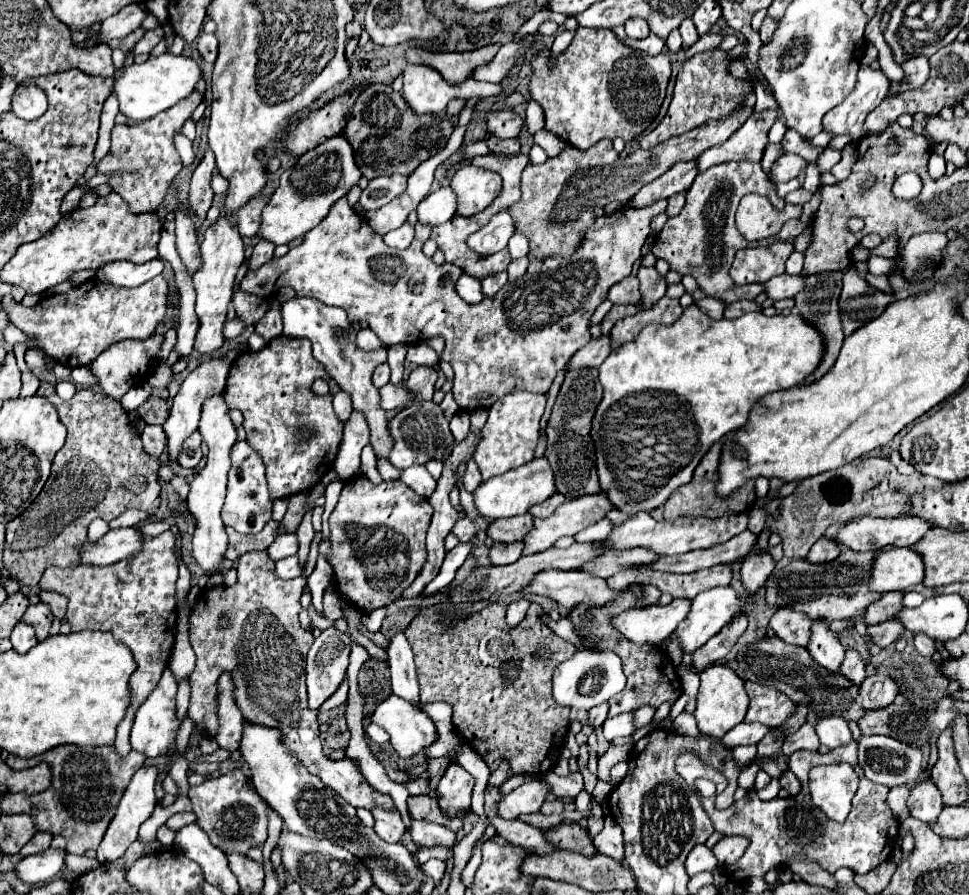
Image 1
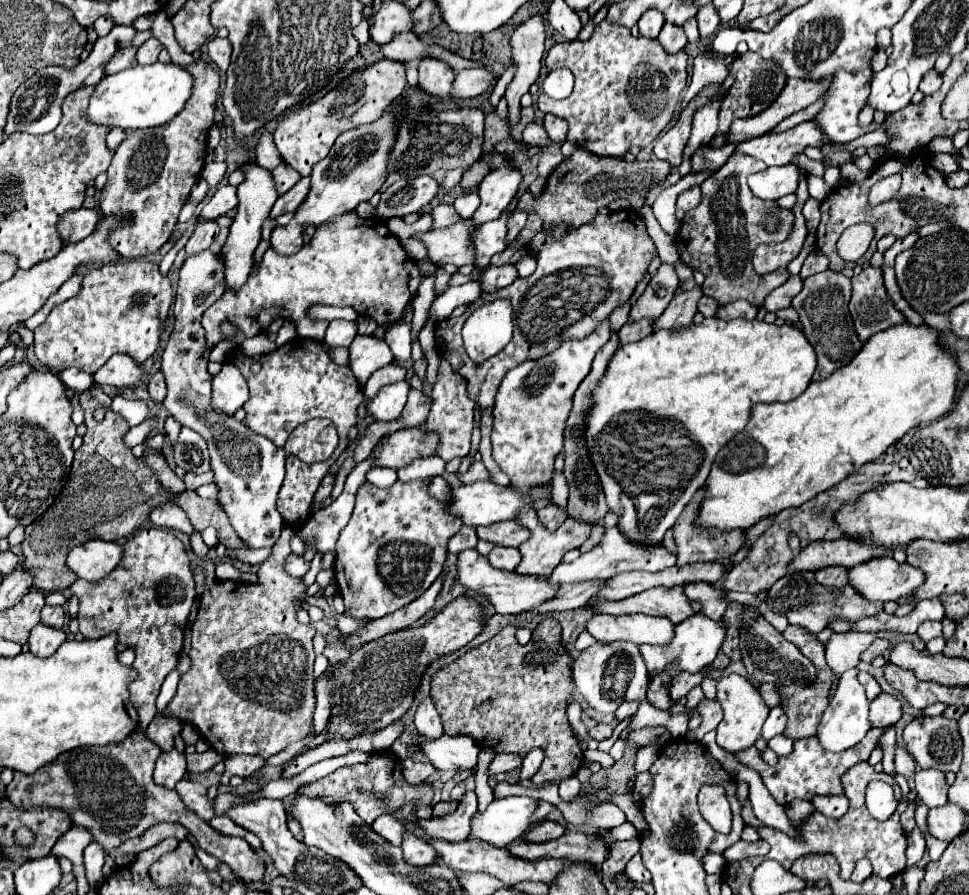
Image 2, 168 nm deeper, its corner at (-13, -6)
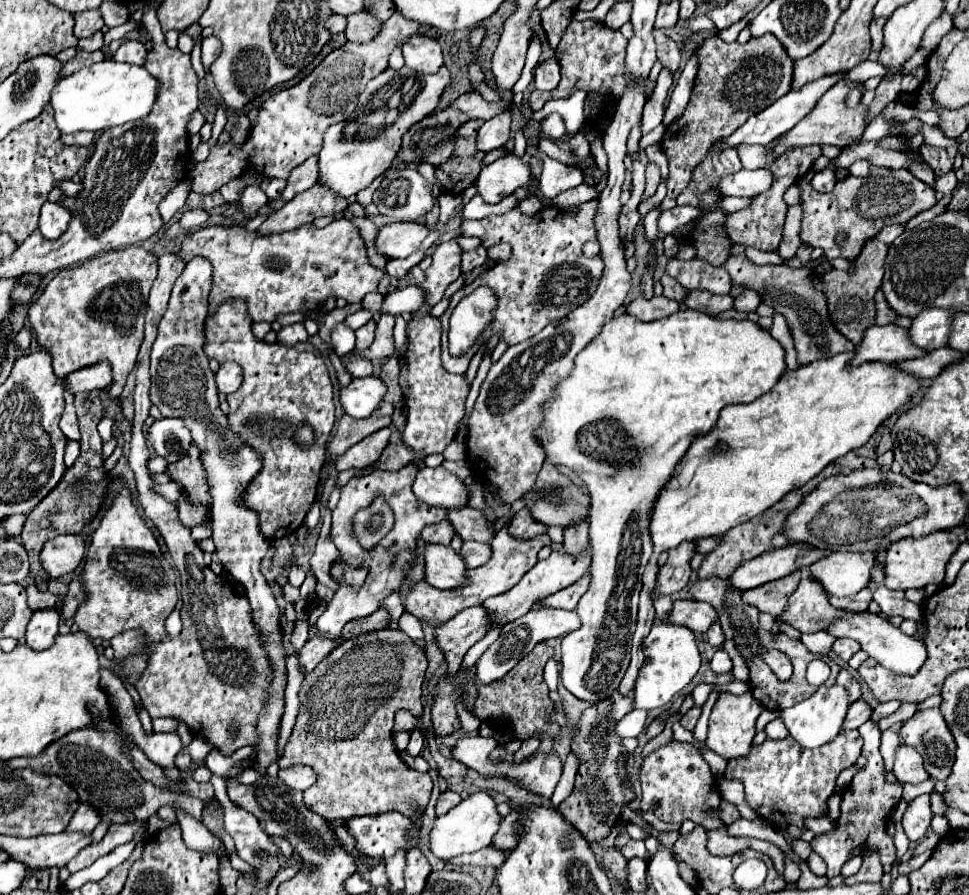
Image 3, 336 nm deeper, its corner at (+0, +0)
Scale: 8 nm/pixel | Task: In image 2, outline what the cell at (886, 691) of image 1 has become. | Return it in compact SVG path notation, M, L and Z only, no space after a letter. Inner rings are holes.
M880 693L872 703L870 703L870 725L872 727L888 727L896 725L902 715L900 701L894 699L888 693Z

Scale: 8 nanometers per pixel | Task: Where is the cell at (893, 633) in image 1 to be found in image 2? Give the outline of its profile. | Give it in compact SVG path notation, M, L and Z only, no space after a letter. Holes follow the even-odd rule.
M876 639L862 655L860 655L860 659L862 661L866 661L866 663L870 663L874 657L878 657L878 655L884 655L884 651L888 651L890 649L890 643L886 641L886 639Z

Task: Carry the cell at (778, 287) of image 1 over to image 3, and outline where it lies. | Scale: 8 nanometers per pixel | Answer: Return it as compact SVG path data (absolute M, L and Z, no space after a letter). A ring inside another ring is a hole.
M745 289L743 295L739 295L735 299L735 309L749 313L749 311L755 311L759 307L759 303L761 303L761 295L757 295L757 291Z

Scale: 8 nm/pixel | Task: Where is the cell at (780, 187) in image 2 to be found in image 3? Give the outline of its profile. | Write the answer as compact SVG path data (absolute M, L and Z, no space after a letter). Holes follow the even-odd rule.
M741 169L739 173L721 179L719 191L721 195L755 197L767 191L771 183L773 183L773 175L769 169Z

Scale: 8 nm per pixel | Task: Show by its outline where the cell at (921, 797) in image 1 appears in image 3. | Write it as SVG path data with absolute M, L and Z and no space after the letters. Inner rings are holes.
M907 745L899 747L893 771L901 783L919 785L929 779L929 773L923 767L921 755L917 755L917 751L913 751L913 747L907 747Z

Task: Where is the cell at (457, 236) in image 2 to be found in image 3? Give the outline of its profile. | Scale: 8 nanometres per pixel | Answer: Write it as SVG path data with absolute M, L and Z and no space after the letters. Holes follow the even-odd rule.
M411 221L389 223L379 229L377 249L385 257L405 259L419 249L423 239L429 235L429 227Z

